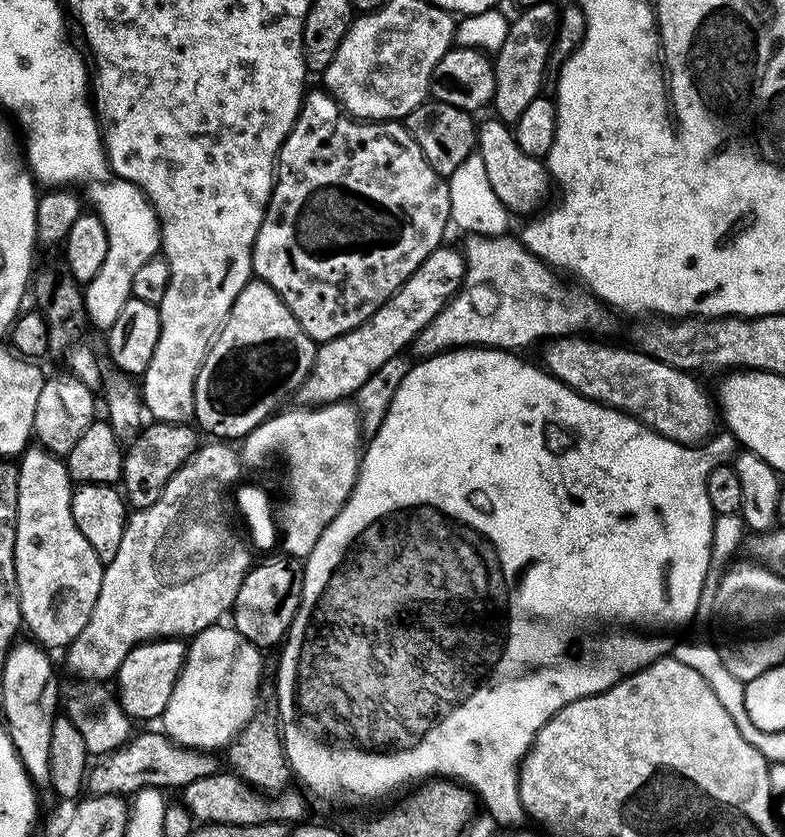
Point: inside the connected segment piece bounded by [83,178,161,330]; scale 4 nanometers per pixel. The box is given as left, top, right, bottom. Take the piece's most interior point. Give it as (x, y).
(133, 230)

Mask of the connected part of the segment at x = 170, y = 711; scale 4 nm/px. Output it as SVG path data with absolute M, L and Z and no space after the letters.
M218 623L197 632L187 645L180 676L170 702L166 702L162 717L164 735L184 748L227 749L256 713L262 687L260 656L261 649L231 626Z

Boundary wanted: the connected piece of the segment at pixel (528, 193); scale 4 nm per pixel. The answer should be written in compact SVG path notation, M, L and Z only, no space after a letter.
M499 118L491 119L481 119L476 129L476 146L486 166L487 181L509 213L528 216L547 202L548 191L553 191L554 181L548 175L543 159L536 159L519 148L515 131L507 123Z

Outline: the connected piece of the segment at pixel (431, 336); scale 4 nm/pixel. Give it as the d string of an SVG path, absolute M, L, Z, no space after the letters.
M512 234L469 235L466 240L468 241L464 246L462 245L465 274L460 291L448 301L443 310L421 330L411 343L411 351L416 351L417 357L438 356L441 352L469 346L524 350L520 348L534 343L535 340L543 341L545 338L588 334L590 333L588 331L604 332L611 326L613 313L606 310L601 301L597 300L591 292L581 290L579 287L572 288L568 292L567 286L556 277L559 275L543 260L539 260L531 247L523 248Z

